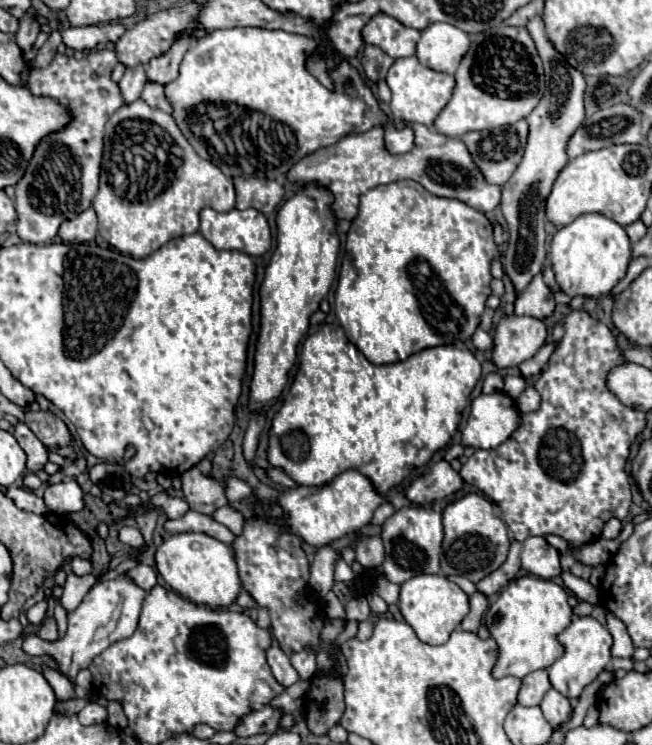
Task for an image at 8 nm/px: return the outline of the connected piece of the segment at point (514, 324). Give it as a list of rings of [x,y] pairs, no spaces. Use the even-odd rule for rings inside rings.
[[[504,315],[492,333],[492,361],[498,369],[518,367],[538,353],[546,337],[546,325],[540,319]]]

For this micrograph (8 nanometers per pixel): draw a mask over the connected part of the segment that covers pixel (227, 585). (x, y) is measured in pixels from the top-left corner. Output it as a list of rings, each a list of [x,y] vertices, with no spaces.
[[[178,533],[164,539],[156,549],[156,569],[162,579],[182,597],[210,607],[226,607],[238,597],[242,583],[232,547],[206,533]]]

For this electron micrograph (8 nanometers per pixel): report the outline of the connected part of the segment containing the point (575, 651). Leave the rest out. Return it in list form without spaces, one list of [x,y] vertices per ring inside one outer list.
[[[576,617],[572,619],[572,623],[558,635],[558,641],[564,645],[564,655],[548,667],[548,675],[550,675],[550,683],[556,691],[560,691],[564,697],[580,697],[580,693],[584,691],[584,687],[588,687],[610,663],[612,655],[612,635],[606,629],[606,625],[602,625],[600,621],[596,621],[594,617]]]

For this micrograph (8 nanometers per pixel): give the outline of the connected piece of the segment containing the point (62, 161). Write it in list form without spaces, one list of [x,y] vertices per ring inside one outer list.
[[[100,49],[84,59],[56,55],[48,67],[32,69],[28,79],[30,93],[58,101],[70,113],[70,121],[38,143],[22,179],[16,183],[16,233],[22,241],[50,243],[62,221],[74,219],[92,205],[98,191],[104,125],[122,105],[118,85],[110,79],[116,63],[114,51]]]

